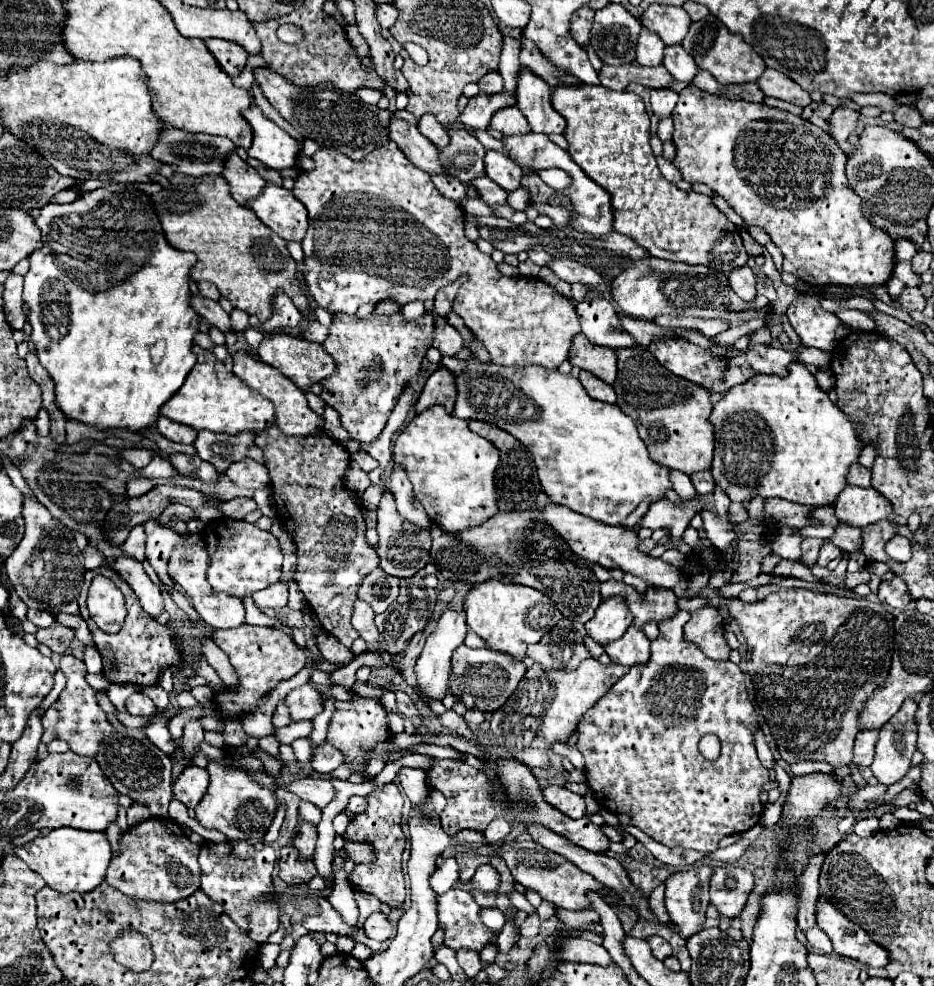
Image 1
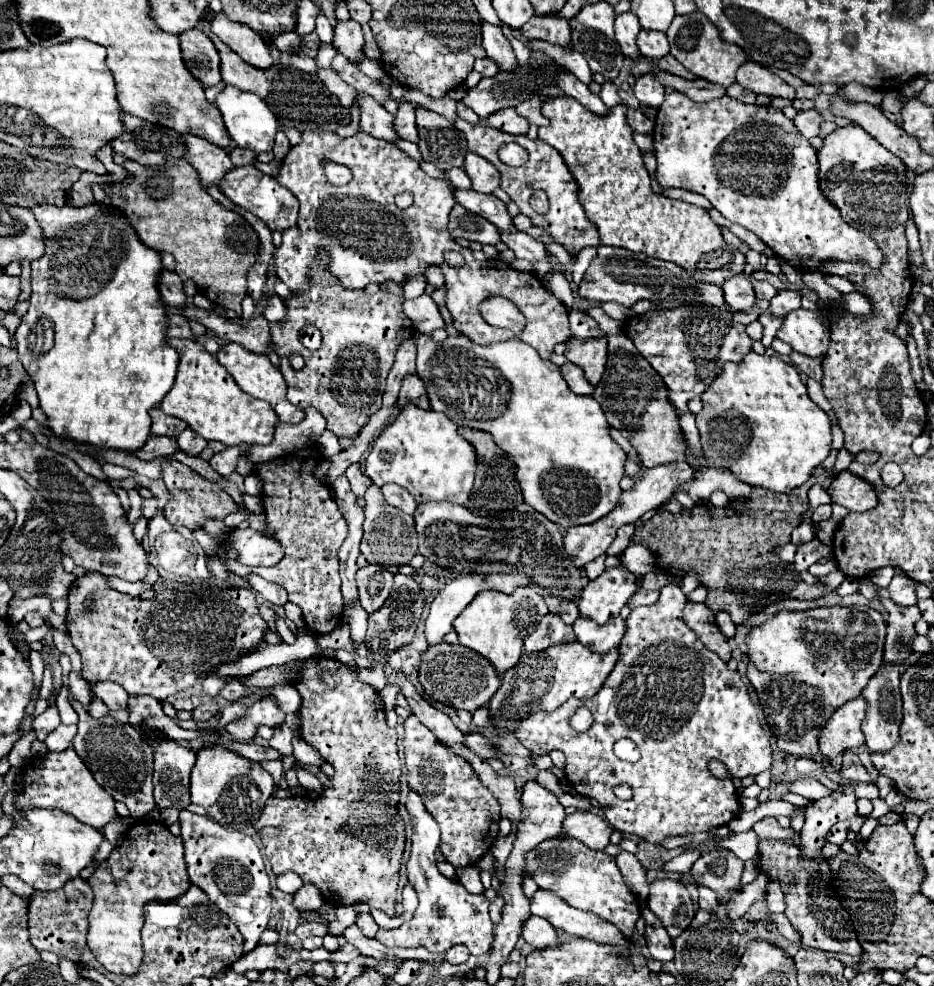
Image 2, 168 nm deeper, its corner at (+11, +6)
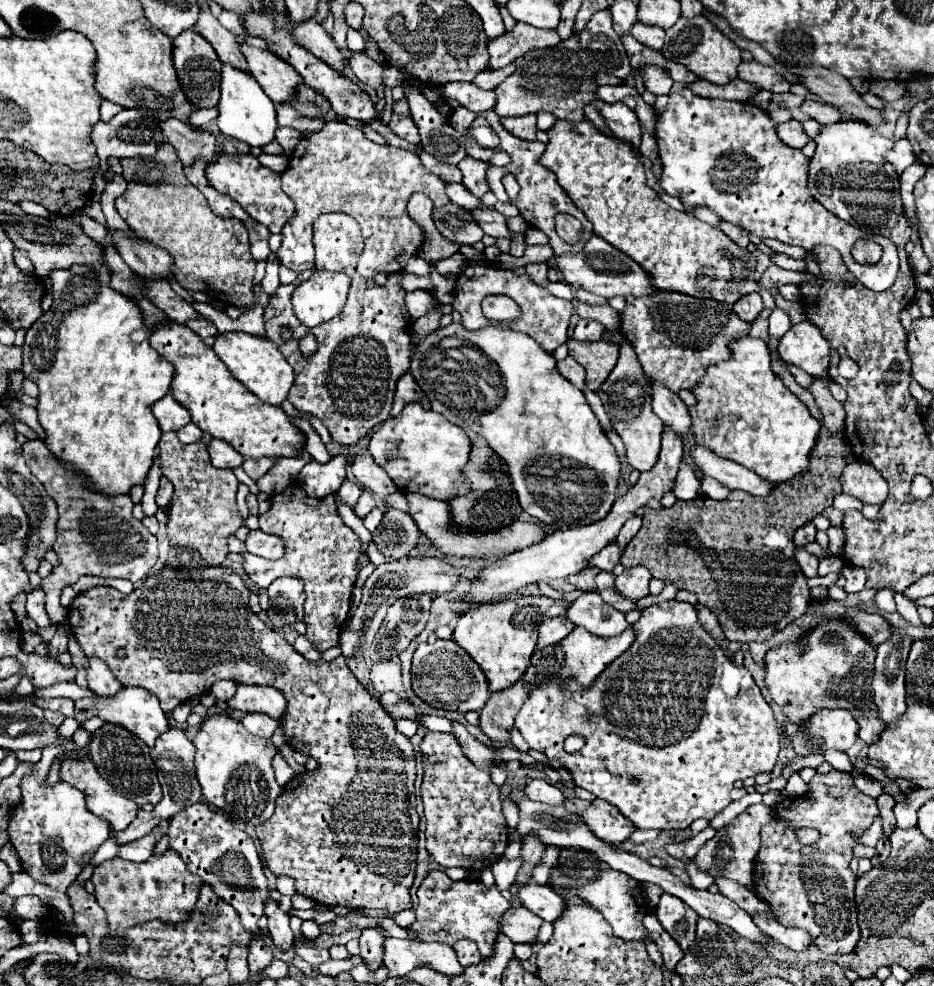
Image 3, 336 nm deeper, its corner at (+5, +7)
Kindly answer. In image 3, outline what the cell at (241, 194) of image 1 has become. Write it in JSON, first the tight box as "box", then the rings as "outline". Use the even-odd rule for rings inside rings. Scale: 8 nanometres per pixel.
{"box":[160,119,218,167],"outline":[[[176,119],[160,123],[160,129],[164,131],[166,143],[170,143],[178,151],[178,157],[186,167],[192,167],[194,161],[200,157],[206,159],[208,163],[218,159],[216,139],[210,131],[190,127],[188,123],[184,125],[182,121]]]}

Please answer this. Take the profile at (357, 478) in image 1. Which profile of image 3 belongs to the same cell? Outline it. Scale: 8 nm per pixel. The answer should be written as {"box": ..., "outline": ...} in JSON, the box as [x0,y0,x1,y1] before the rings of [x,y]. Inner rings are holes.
{"box":[338,479,362,507],"outline":[[[346,479],[346,481],[342,483],[342,487],[338,489],[338,495],[342,497],[342,501],[344,501],[346,505],[350,505],[350,507],[354,507],[354,505],[356,505],[356,501],[358,501],[360,493],[362,493],[362,487],[360,487],[358,483],[350,481],[350,479]]]}

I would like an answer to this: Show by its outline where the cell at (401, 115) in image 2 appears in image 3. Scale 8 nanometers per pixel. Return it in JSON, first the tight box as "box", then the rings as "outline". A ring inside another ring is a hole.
{"box":[390,115,420,145],"outline":[[[392,115],[390,129],[392,129],[398,137],[406,139],[408,143],[416,143],[416,145],[420,143],[418,129],[416,129],[416,125],[414,125],[414,121],[412,121],[410,115]]]}

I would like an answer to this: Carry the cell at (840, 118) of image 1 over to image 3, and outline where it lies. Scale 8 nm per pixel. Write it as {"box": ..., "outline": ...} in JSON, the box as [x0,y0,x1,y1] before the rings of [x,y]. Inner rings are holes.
{"box":[778,119,810,149],"outline":[[[792,119],[792,121],[788,121],[788,123],[780,123],[780,125],[778,125],[778,137],[780,137],[786,145],[796,147],[796,149],[802,149],[802,147],[810,141],[810,137],[806,135],[806,131],[802,129],[802,123],[796,121],[796,119]]]}

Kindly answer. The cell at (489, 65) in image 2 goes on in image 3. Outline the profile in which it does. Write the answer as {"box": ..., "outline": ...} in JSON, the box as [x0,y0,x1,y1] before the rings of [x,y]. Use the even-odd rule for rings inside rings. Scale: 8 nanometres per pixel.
{"box":[488,23,562,69],"outline":[[[516,23],[512,33],[504,33],[498,39],[492,39],[488,45],[490,67],[502,69],[514,59],[522,57],[530,49],[546,49],[558,45],[562,39],[556,29],[534,29],[526,23]]]}

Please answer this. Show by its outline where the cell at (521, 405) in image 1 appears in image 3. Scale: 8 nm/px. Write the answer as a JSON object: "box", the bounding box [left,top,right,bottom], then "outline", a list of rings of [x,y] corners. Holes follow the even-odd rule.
{"box":[410,323,620,529],"outline":[[[450,323],[418,343],[410,373],[430,399],[432,411],[458,427],[468,427],[482,435],[508,463],[520,505],[528,515],[558,529],[590,525],[608,515],[618,497],[620,461],[616,449],[592,413],[584,393],[558,373],[554,357],[532,337],[498,327],[468,331],[460,323]]]}

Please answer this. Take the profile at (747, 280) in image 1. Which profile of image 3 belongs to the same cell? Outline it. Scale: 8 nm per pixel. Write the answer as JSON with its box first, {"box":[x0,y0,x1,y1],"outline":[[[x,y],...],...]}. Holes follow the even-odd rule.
{"box":[732,293,764,323],"outline":[[[750,293],[750,295],[746,295],[746,297],[740,297],[740,299],[732,305],[732,309],[734,309],[734,313],[736,313],[742,321],[752,323],[752,321],[758,317],[758,313],[764,309],[762,297],[760,297],[760,293]]]}

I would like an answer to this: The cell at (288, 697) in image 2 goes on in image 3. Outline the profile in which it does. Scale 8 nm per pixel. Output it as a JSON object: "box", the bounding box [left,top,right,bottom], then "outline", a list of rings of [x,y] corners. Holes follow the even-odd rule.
{"box":[228,685,286,721],"outline":[[[238,685],[238,691],[228,705],[242,713],[266,713],[276,721],[280,721],[282,713],[286,713],[284,693],[266,685]]]}

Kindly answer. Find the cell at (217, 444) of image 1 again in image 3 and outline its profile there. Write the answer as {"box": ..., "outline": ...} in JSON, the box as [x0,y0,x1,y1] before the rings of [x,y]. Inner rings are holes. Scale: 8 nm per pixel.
{"box":[178,423,202,443],"outline":[[[188,423],[178,431],[178,439],[182,443],[198,443],[202,439],[202,429],[198,429],[194,423]]]}

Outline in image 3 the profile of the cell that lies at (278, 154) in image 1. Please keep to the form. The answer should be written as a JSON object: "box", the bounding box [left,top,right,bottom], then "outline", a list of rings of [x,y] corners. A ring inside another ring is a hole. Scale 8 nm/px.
{"box":[218,65,278,147],"outline":[[[230,65],[222,67],[222,83],[220,83],[220,115],[218,115],[218,129],[228,135],[234,137],[238,141],[244,141],[252,147],[264,147],[270,141],[274,141],[274,133],[278,129],[278,121],[276,121],[276,105],[274,101],[270,101],[270,97],[266,97],[266,93],[262,93],[262,87],[254,81],[252,75],[234,69]]]}

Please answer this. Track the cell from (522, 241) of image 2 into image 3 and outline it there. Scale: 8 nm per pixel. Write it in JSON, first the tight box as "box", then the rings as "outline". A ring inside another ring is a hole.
{"box":[472,207,512,239],"outline":[[[478,207],[472,211],[474,219],[478,221],[478,225],[484,229],[486,235],[492,237],[504,237],[504,239],[512,239],[512,231],[506,225],[506,219],[502,213],[498,213],[494,207]]]}

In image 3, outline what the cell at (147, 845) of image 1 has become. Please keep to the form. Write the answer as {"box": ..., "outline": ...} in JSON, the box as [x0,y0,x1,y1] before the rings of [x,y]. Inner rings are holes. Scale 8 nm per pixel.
{"box":[92,849,202,955],"outline":[[[166,849],[162,855],[152,855],[142,863],[126,861],[120,857],[104,861],[94,869],[92,883],[94,897],[106,911],[108,929],[110,933],[114,933],[112,937],[102,939],[102,949],[114,955],[124,955],[126,949],[126,939],[118,933],[126,933],[126,929],[132,929],[134,925],[152,919],[164,919],[172,923],[186,921],[188,913],[198,901],[198,893],[202,887],[202,879],[186,869],[186,863],[182,861],[182,857],[178,857],[178,853],[174,853],[174,849]]]}

